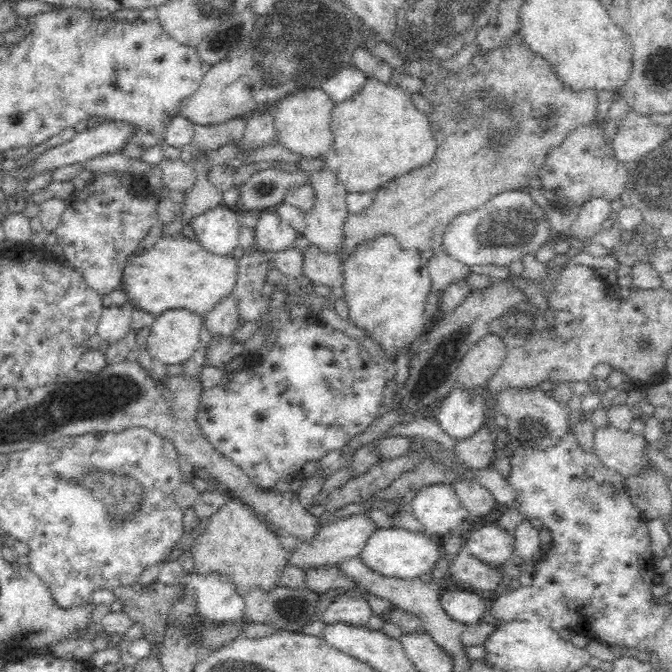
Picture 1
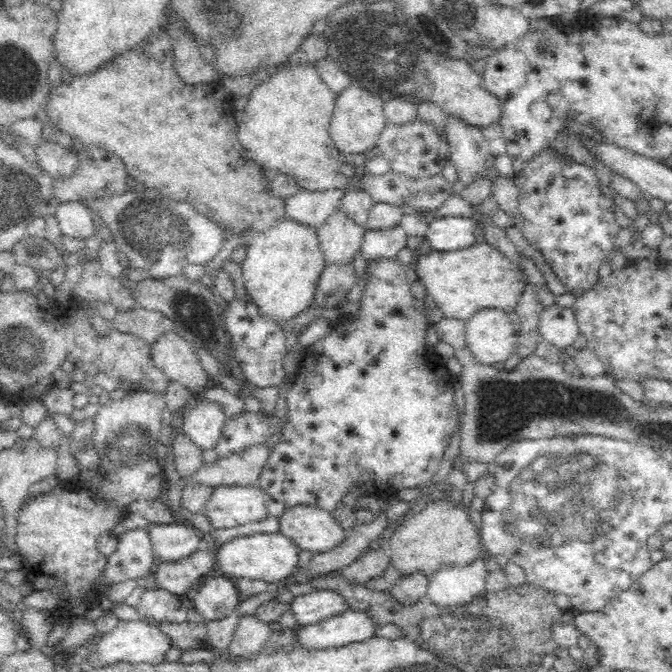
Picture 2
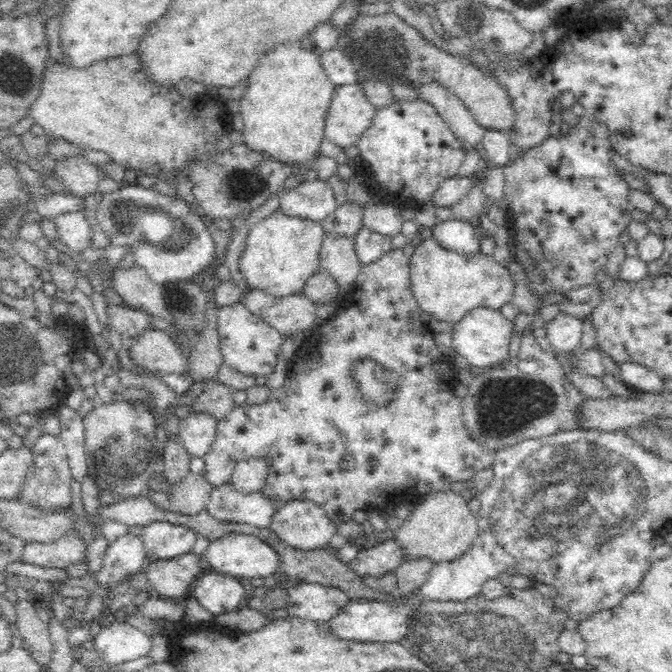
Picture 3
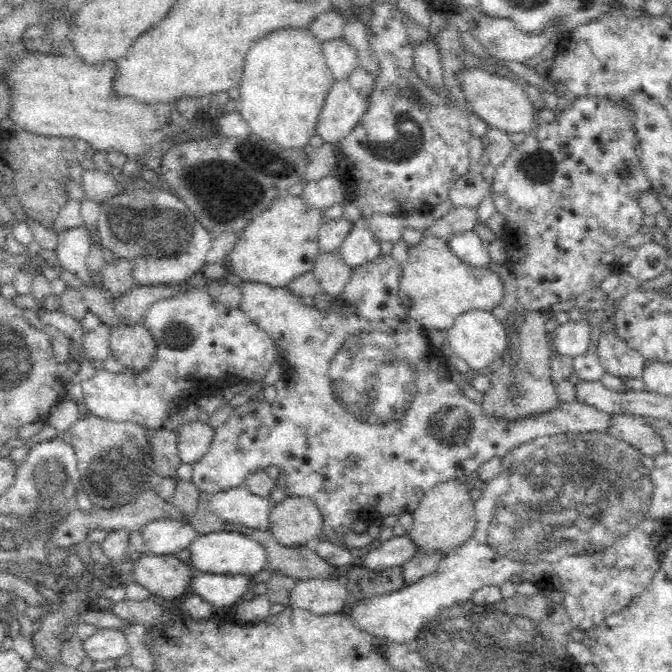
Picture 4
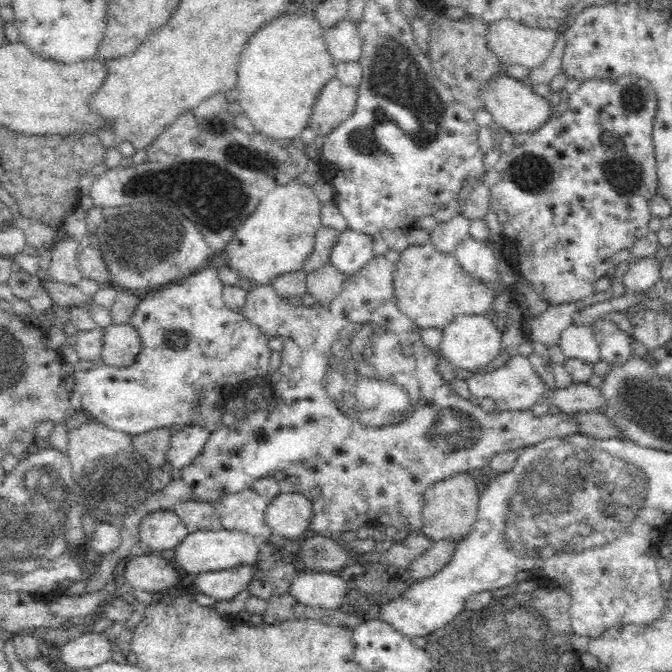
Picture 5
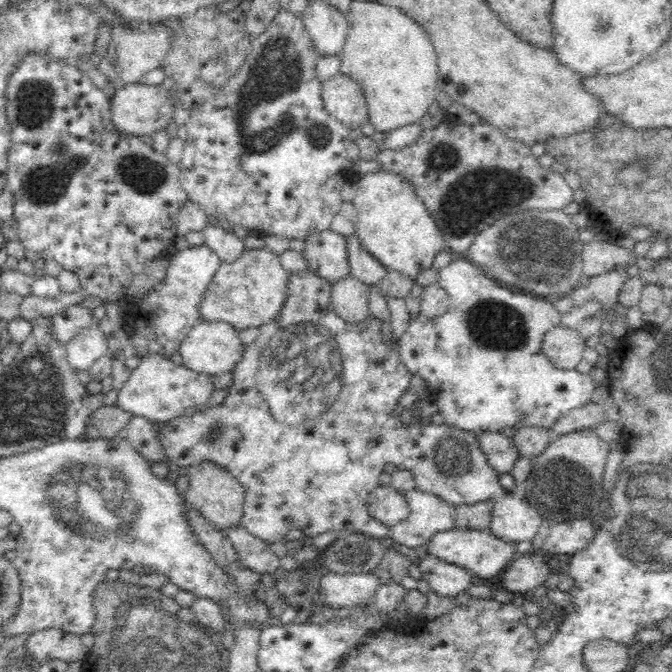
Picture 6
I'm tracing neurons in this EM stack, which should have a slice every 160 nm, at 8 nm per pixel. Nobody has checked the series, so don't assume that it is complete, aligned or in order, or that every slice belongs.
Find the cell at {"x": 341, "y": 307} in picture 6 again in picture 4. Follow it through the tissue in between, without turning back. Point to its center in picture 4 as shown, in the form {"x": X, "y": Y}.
{"x": 328, "y": 268}

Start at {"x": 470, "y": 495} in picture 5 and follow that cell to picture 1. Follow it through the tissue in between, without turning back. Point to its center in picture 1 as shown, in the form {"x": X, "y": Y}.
{"x": 235, "y": 542}

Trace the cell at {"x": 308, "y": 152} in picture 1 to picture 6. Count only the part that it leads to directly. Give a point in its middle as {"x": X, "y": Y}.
{"x": 345, "y": 102}

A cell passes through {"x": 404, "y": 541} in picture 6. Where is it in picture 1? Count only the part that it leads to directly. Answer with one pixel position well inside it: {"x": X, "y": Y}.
{"x": 436, "y": 506}

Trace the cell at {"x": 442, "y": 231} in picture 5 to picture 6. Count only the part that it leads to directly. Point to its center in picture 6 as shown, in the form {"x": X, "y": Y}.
{"x": 227, "y": 246}

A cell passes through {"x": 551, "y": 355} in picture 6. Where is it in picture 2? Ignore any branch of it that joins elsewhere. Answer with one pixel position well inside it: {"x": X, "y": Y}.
{"x": 175, "y": 357}

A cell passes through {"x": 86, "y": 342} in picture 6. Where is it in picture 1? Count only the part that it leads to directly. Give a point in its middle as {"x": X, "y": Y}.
{"x": 114, "y": 323}

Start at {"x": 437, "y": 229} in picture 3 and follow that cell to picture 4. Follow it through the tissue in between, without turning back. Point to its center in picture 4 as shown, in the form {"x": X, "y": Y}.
{"x": 467, "y": 246}

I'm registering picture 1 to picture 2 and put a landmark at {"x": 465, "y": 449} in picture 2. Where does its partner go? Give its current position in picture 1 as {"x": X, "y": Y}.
{"x": 206, "y": 449}

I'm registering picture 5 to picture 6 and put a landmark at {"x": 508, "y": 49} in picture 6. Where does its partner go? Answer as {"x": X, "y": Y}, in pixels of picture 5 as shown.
{"x": 163, "y": 49}

